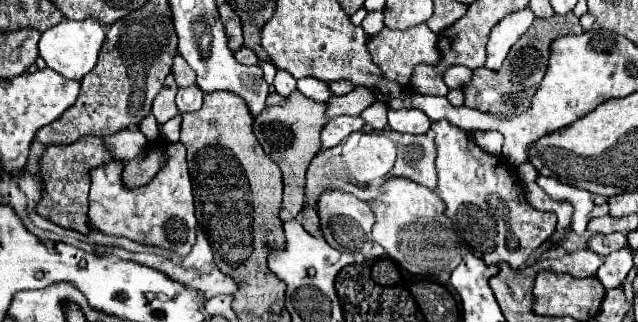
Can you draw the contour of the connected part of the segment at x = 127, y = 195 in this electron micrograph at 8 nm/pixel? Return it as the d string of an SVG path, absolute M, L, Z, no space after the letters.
M181 143L160 146L165 151L165 163L159 173L143 187L127 189L121 183L121 163L109 163L91 169L89 191L89 221L91 227L115 237L127 237L141 245L155 245L171 249L181 257L189 255L195 245L197 219L193 213L193 189L185 161L185 147Z

